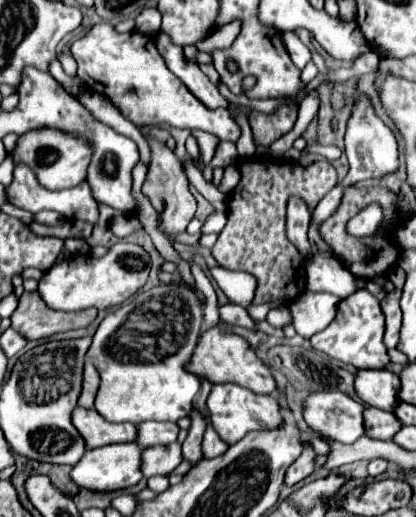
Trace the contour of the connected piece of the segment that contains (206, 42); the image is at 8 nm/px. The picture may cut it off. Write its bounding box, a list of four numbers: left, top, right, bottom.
[197,21,241,53]

